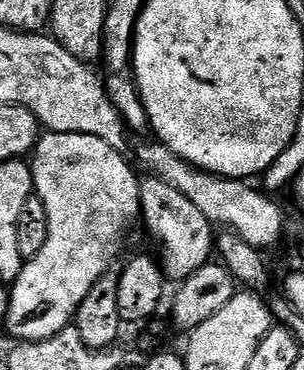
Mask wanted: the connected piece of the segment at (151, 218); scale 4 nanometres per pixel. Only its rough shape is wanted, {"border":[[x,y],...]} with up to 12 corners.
{"border":[[154,173],[140,178],[141,223],[168,280],[212,262],[205,213]]}

